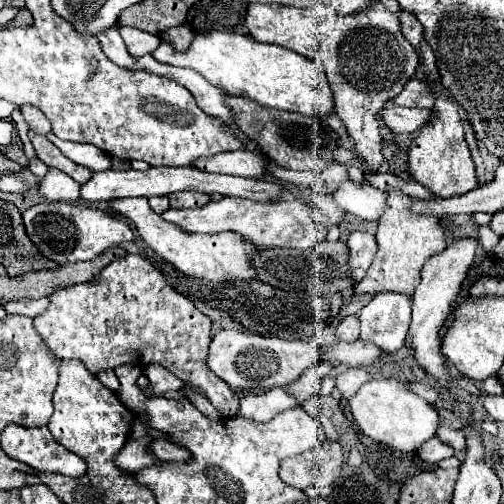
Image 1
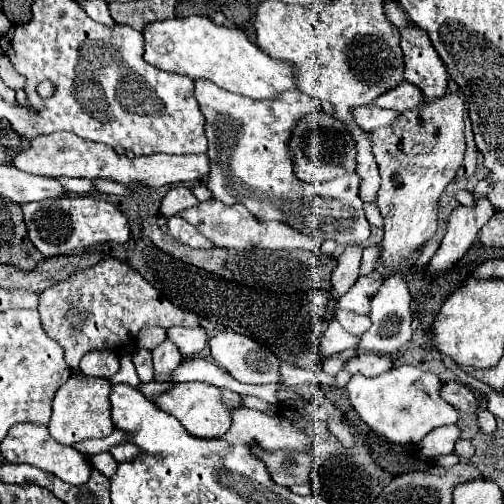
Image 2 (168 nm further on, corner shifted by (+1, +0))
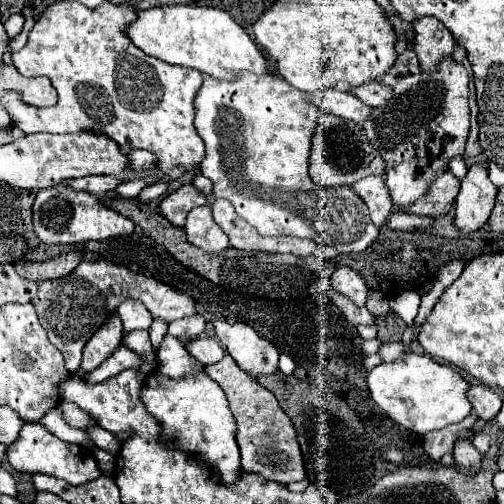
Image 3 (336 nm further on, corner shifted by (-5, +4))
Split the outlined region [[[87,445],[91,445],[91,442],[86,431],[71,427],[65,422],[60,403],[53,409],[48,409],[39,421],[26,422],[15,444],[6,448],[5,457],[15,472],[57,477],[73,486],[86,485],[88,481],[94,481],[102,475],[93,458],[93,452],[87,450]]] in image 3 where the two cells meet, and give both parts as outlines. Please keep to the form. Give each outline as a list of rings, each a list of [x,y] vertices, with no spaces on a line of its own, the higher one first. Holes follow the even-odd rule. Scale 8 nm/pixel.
[[[61,403],[53,407],[53,409],[48,409],[47,413],[44,413],[43,417],[36,421],[36,424],[39,424],[47,432],[52,433],[52,436],[67,443],[81,446],[91,445],[90,438],[84,429],[71,427],[65,422]]]
[[[36,422],[25,423],[15,444],[6,448],[5,457],[8,458],[8,463],[15,472],[28,473],[32,476],[43,474],[43,476],[57,477],[73,486],[86,485],[88,481],[94,481],[102,475],[93,458],[93,452],[88,451],[86,446],[60,440]]]

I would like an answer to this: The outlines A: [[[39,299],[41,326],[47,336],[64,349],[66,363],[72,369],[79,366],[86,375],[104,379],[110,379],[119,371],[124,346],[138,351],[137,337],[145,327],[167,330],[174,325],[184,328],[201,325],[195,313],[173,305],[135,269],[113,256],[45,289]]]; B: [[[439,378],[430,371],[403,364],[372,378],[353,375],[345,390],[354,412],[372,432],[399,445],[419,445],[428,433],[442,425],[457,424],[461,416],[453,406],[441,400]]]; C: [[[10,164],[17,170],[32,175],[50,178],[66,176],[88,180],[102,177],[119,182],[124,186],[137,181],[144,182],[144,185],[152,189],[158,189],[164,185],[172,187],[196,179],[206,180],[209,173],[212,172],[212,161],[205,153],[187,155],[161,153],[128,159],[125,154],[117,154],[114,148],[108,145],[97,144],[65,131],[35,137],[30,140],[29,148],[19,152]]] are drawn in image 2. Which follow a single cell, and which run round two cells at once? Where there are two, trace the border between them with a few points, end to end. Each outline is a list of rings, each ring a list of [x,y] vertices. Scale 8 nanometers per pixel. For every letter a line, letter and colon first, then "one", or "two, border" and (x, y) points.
A: two, border (119, 356), (109, 351), (91, 351), (87, 352), (80, 359), (78, 365)
B: one
C: one

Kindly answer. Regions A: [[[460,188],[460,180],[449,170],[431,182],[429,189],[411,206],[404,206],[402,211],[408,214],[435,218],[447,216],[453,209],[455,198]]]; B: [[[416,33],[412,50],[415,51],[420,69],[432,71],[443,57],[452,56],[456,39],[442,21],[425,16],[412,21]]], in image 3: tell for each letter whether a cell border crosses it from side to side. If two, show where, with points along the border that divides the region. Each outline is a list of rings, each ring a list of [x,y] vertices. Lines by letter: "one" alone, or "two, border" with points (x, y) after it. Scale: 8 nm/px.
A: one
B: one

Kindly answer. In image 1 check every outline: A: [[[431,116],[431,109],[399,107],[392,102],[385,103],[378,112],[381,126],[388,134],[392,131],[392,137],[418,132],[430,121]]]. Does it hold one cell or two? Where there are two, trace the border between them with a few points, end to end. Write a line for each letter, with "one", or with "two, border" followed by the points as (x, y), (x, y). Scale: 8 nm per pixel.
A: one

